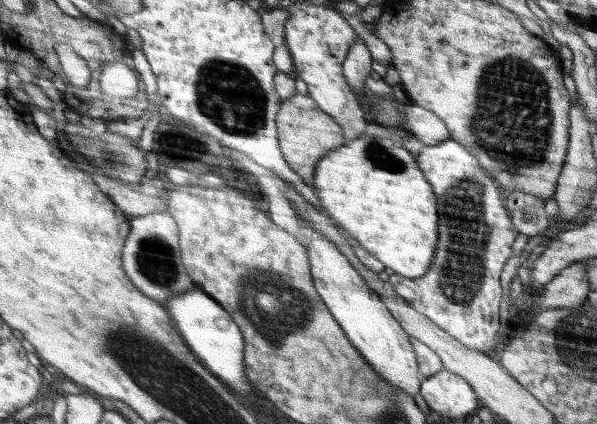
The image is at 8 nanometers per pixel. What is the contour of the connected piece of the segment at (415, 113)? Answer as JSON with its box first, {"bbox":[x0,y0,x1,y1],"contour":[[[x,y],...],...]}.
{"bbox":[401,103,450,145],"contour":[[[414,103],[402,106],[401,113],[407,122],[406,130],[423,144],[434,145],[450,138],[449,129],[445,128],[443,120],[439,120],[430,110],[425,110]]]}

